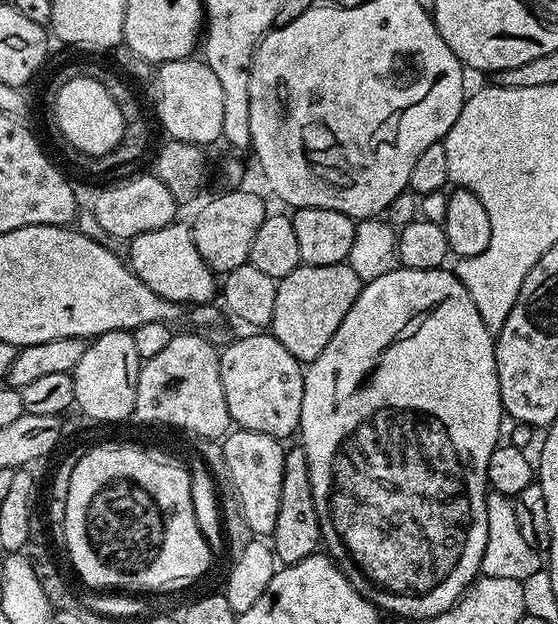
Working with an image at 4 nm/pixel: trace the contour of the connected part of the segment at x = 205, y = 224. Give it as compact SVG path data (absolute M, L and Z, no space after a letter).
M247 187L229 188L217 195L213 201L208 201L196 213L196 222L191 222L190 228L194 235L194 247L198 247L198 255L212 268L213 273L223 275L234 271L234 267L248 264L250 247L254 244L254 234L262 227L266 216L264 201L256 193L251 193Z

